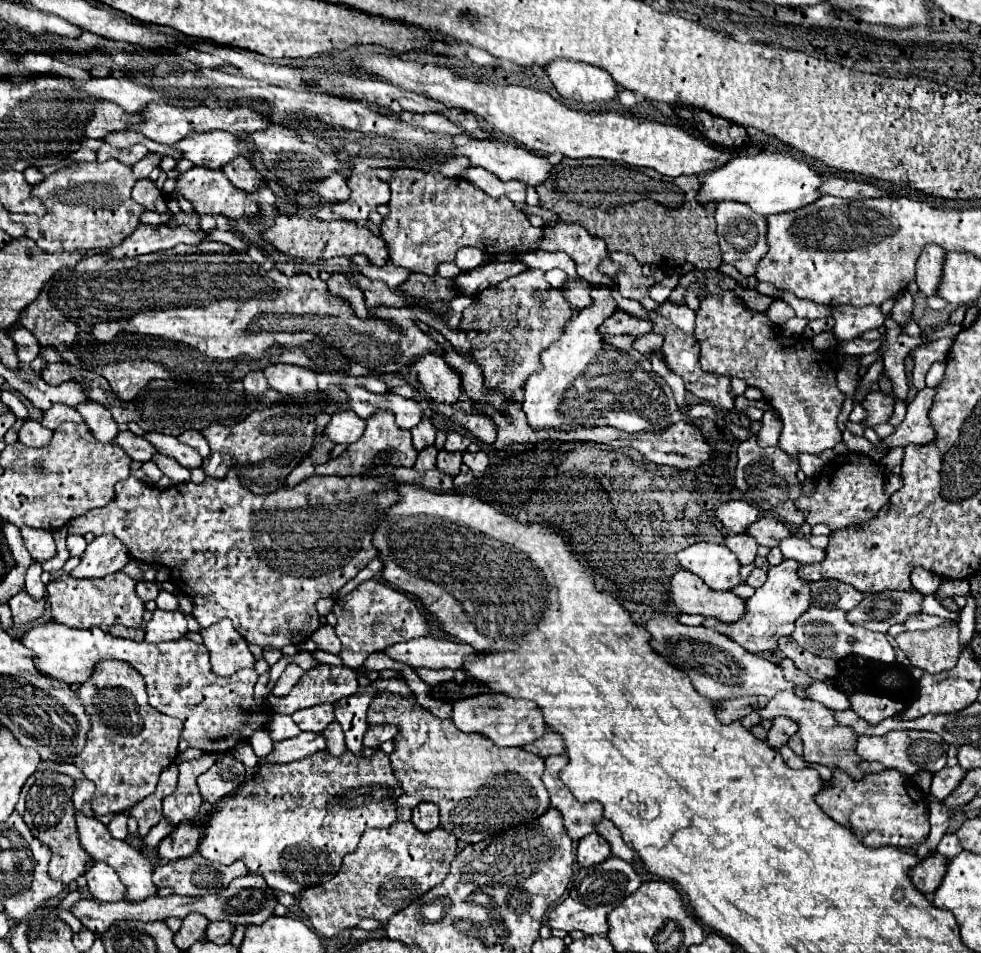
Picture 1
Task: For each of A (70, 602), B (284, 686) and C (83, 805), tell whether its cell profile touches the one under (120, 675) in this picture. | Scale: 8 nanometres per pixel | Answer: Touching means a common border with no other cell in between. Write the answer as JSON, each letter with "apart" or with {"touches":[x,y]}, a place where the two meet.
{"A":"apart","B":"apart","C":{"touches":[93,795]}}

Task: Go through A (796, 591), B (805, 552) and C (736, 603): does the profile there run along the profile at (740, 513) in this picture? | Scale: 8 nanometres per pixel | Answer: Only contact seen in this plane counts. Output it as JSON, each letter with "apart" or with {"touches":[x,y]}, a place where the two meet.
{"A":"apart","B":"apart","C":"apart"}

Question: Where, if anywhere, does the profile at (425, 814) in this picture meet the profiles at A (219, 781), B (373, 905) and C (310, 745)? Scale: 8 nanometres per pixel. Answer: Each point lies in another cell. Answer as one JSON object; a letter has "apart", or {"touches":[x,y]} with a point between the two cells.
{"A":"apart","B":{"touches":[422,831]},"C":"apart"}

